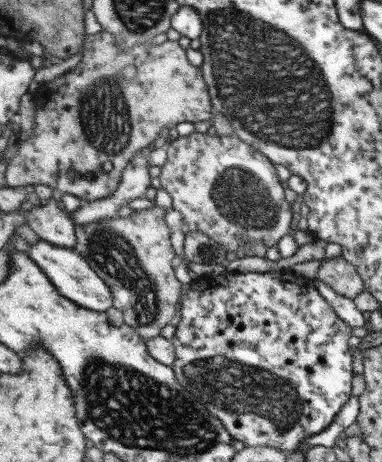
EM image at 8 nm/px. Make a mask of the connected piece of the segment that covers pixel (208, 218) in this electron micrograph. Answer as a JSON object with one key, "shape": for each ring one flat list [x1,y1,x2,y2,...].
{"shape":[[193,132,188,136,177,136,165,146,167,161,158,176,161,187,173,201,173,207,182,215,183,234,201,232,221,243,228,251,241,253,243,248,261,243,272,247,288,235,292,211,286,201,284,185,280,182,275,163,258,148,236,135,215,136]]}

